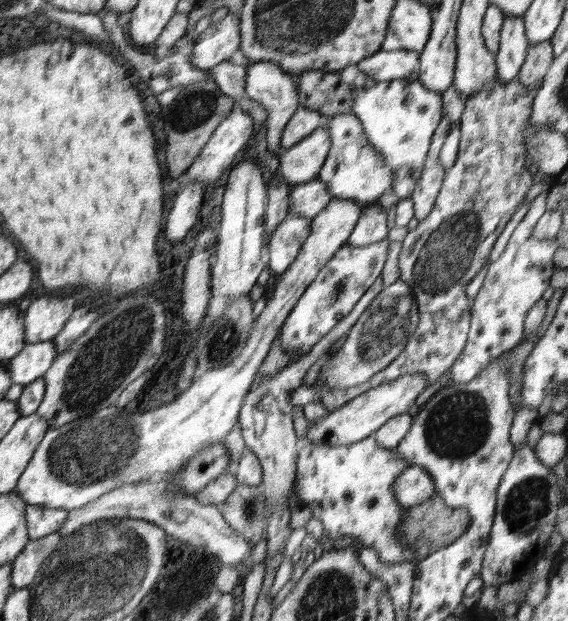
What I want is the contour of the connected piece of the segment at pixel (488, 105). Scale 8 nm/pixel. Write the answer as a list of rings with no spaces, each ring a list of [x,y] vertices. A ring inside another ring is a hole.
[[[492,83],[482,92],[472,93],[465,99],[465,109],[459,119],[461,136],[455,163],[446,171],[443,187],[439,191],[438,200],[435,201],[435,208],[424,220],[419,221],[416,229],[409,230],[402,241],[398,259],[401,274],[399,279],[408,283],[418,300],[418,328],[412,334],[403,352],[371,381],[348,389],[330,389],[326,385],[320,385],[318,387],[320,402],[328,412],[340,409],[344,404],[352,401],[352,398],[360,397],[368,390],[376,389],[405,375],[422,374],[428,378],[428,387],[432,386],[446,375],[447,370],[450,370],[462,352],[466,344],[466,334],[469,333],[470,306],[468,306],[466,290],[456,286],[466,286],[472,280],[472,276],[488,262],[488,254],[498,234],[502,232],[510,216],[520,206],[528,188],[534,184],[532,176],[524,168],[524,154],[526,154],[524,130],[526,130],[528,118],[531,118],[530,110],[534,109],[532,106],[534,92],[532,94],[524,92],[522,102],[516,98],[516,94],[504,94],[504,92],[506,92],[506,84]]]

